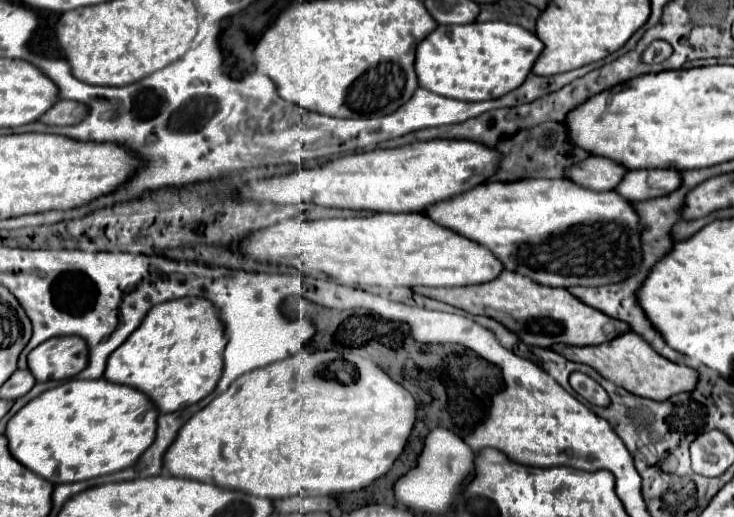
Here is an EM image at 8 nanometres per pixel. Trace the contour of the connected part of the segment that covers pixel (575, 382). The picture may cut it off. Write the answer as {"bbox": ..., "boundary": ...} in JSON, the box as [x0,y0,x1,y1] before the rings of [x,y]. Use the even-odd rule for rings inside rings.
{"bbox":[570,372,608,406],"boundary":[[[572,372],[570,374],[570,386],[574,388],[576,394],[580,394],[582,398],[586,398],[590,404],[596,406],[608,406],[608,394],[604,392],[604,388],[592,380],[590,376],[582,374],[582,372]]]}

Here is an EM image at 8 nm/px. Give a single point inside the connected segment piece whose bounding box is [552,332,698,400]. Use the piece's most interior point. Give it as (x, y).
(629, 362)

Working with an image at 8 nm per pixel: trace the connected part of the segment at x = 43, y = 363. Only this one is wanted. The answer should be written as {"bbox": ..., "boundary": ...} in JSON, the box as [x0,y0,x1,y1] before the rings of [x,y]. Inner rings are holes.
{"bbox":[28,336,88,382],"boundary":[[[58,336],[28,354],[28,366],[38,382],[74,378],[88,366],[88,344],[80,336]]]}

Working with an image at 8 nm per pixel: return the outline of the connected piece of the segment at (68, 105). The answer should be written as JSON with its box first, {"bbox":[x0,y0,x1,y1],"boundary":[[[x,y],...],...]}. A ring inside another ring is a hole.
{"bbox":[40,100,88,126],"boundary":[[[60,100],[44,118],[40,118],[44,124],[56,124],[56,126],[68,126],[78,124],[88,114],[88,106],[76,100]]]}

